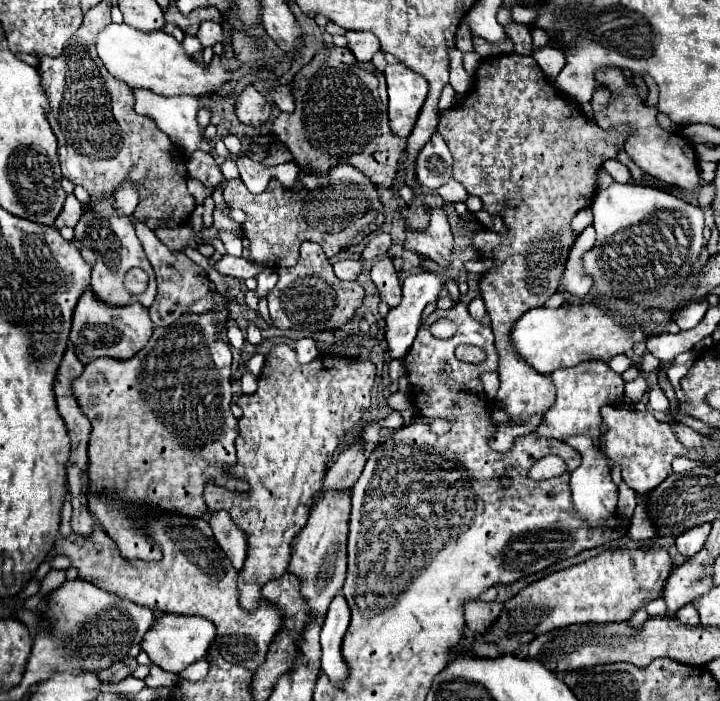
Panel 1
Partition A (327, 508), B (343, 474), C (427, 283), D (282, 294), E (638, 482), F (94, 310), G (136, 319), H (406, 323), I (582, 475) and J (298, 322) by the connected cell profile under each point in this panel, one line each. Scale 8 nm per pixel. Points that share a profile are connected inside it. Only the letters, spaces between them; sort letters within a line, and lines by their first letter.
A
B
C H
D J
E
F G
I

